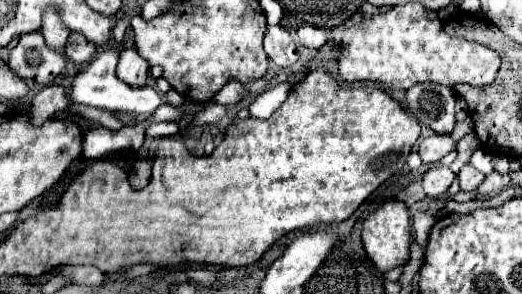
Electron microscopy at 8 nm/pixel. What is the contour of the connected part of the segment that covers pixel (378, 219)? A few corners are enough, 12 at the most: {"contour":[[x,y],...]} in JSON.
{"contour":[[391,199],[361,229],[379,271],[405,265],[411,215]]}

